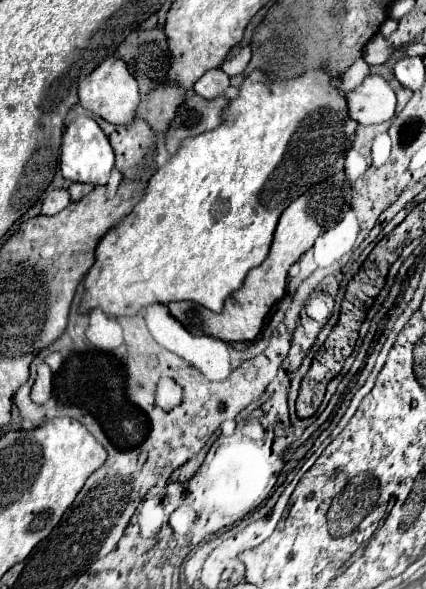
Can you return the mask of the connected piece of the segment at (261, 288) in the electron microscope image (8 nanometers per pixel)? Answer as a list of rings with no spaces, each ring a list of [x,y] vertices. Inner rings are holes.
[[[344,172],[334,174],[330,180],[314,186],[306,194],[302,194],[298,200],[294,200],[280,216],[278,228],[274,232],[274,242],[270,248],[268,258],[252,268],[238,292],[226,298],[224,310],[220,314],[214,314],[212,310],[196,304],[196,302],[170,302],[168,310],[170,314],[190,332],[190,334],[206,334],[220,338],[224,342],[244,342],[254,340],[264,324],[266,314],[270,308],[284,296],[286,292],[286,276],[288,268],[306,252],[312,248],[314,240],[324,234],[326,230],[334,228],[344,212],[350,208],[350,186],[346,184]]]

